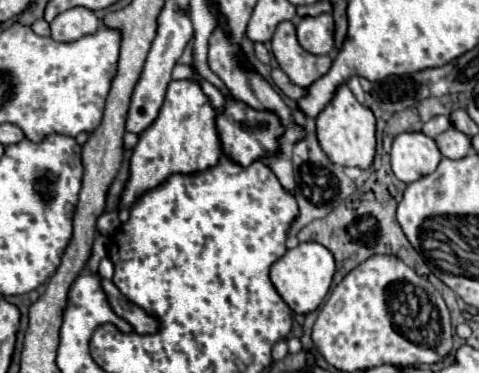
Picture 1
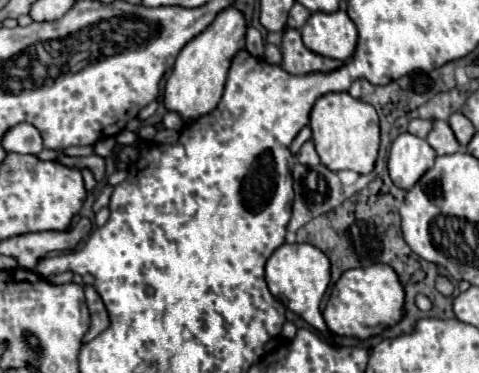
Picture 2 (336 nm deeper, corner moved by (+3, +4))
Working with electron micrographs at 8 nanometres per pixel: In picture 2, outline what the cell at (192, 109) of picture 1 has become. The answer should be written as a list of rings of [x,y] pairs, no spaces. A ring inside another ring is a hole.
[[[230,4],[210,22],[210,26],[204,32],[194,36],[180,50],[172,74],[166,82],[164,106],[168,110],[182,114],[186,122],[194,120],[194,116],[202,116],[214,110],[218,100],[222,98],[222,88],[234,54],[244,50],[244,36],[246,36],[246,18],[234,4]]]

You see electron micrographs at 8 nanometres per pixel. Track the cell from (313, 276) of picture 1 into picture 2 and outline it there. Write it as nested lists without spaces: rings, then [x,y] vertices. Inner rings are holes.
[[[282,244],[268,260],[266,260],[266,282],[272,296],[282,302],[288,310],[302,316],[310,326],[319,332],[328,334],[324,324],[320,303],[331,279],[330,261],[322,250],[312,244]]]

